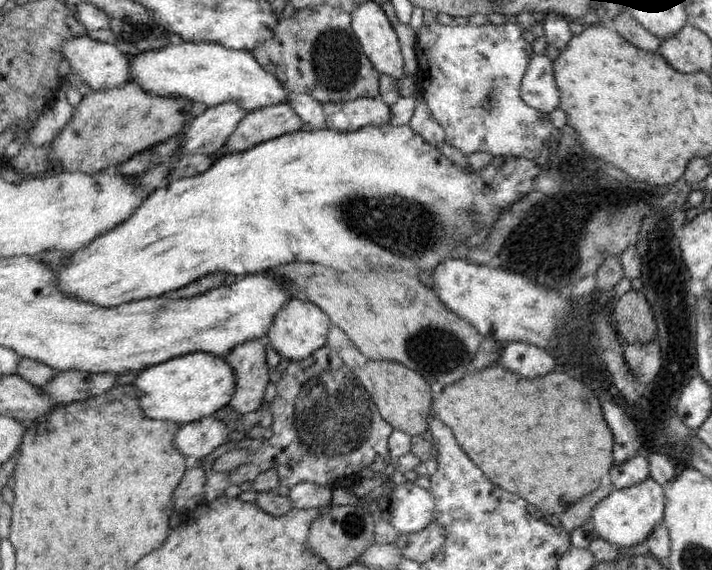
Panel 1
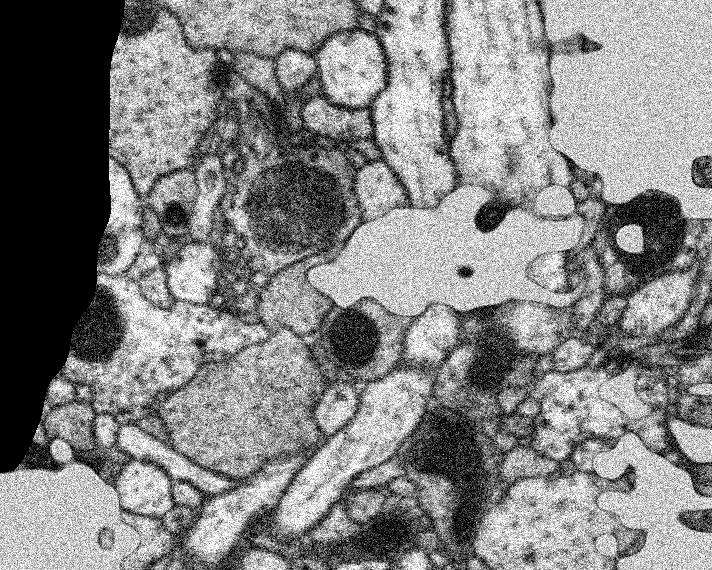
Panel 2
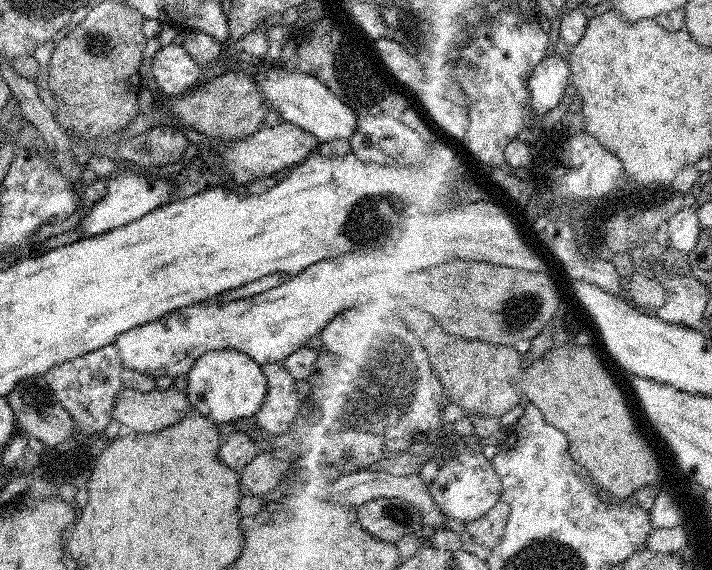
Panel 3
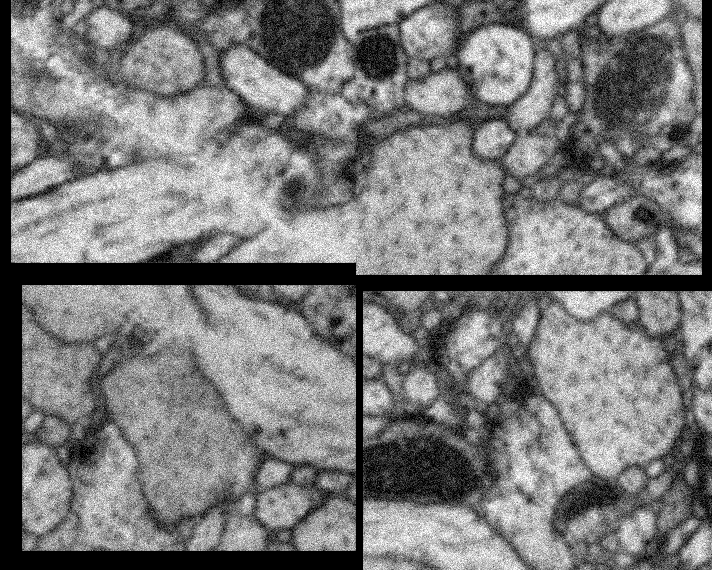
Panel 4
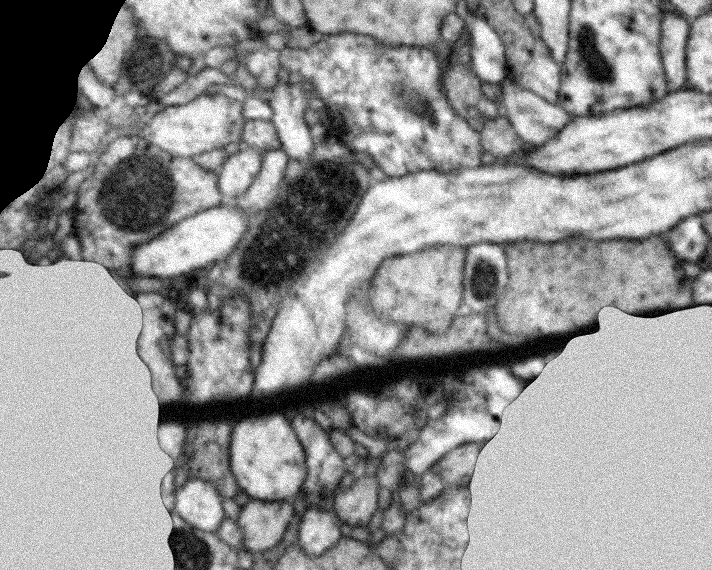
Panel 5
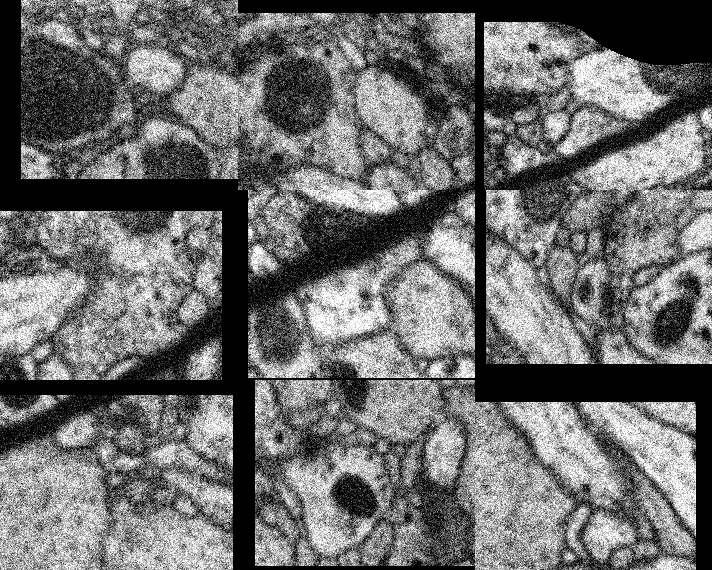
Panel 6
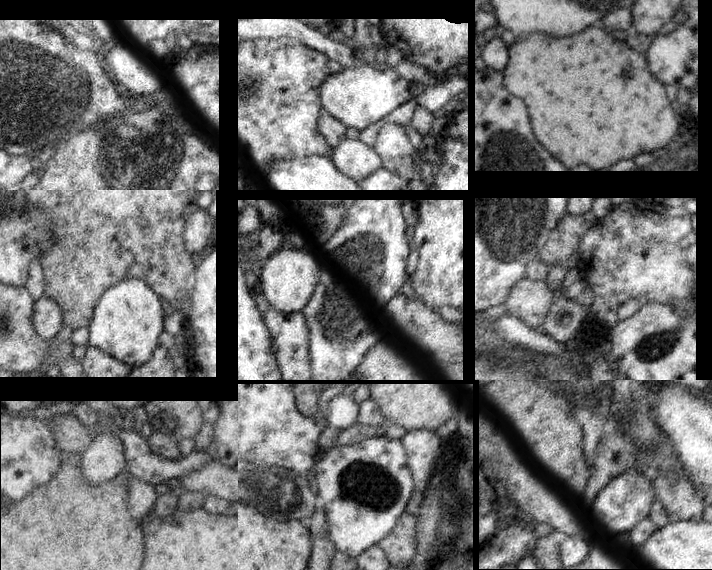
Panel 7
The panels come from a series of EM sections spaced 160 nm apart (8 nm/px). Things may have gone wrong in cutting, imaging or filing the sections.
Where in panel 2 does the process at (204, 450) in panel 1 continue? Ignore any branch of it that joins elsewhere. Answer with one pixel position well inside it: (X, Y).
(292, 70)

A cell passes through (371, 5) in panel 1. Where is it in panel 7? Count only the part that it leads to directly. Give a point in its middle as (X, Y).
(360, 96)

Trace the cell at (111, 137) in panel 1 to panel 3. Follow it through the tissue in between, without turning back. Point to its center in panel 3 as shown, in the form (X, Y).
(226, 106)

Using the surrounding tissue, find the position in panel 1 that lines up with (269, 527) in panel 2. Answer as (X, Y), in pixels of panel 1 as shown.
(660, 403)

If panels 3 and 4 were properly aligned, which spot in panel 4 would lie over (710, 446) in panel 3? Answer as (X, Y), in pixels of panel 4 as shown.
(328, 427)

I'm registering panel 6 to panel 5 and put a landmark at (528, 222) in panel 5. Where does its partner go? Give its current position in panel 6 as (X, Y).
(528, 353)

